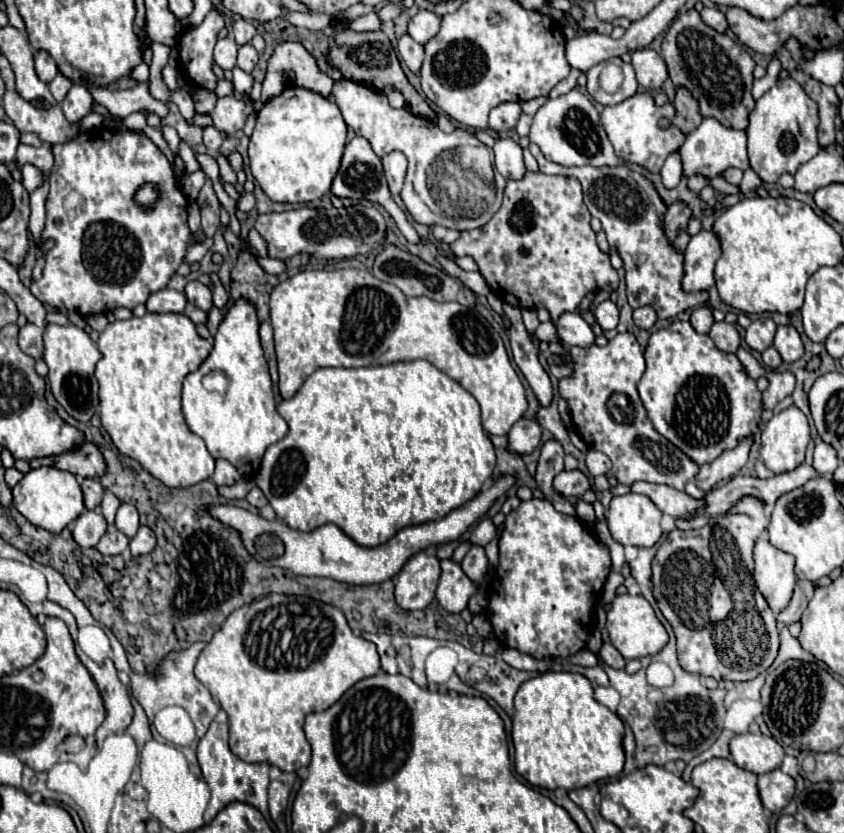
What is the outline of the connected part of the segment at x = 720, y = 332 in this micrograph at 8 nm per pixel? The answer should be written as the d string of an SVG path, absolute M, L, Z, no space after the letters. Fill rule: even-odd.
M716 322L708 336L714 340L716 348L722 352L736 352L740 348L740 334L728 322Z

